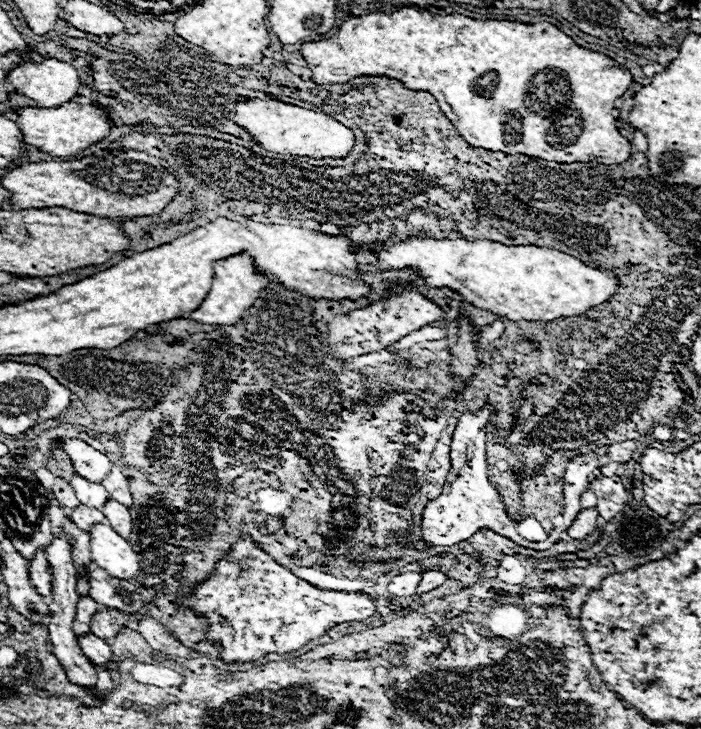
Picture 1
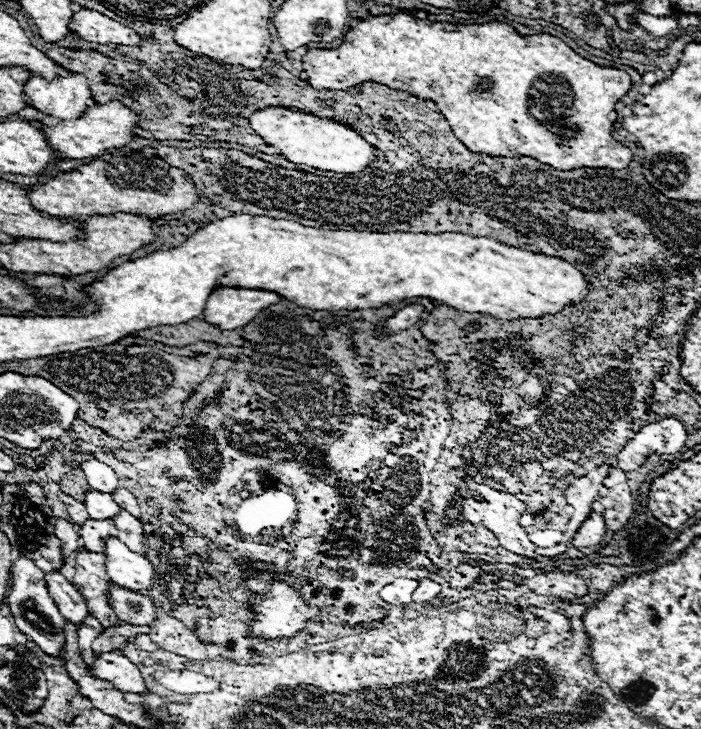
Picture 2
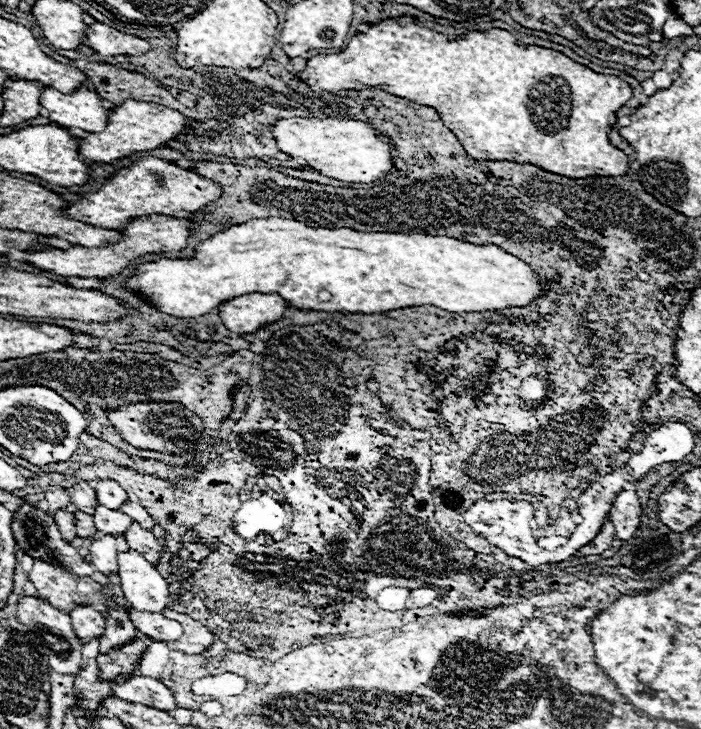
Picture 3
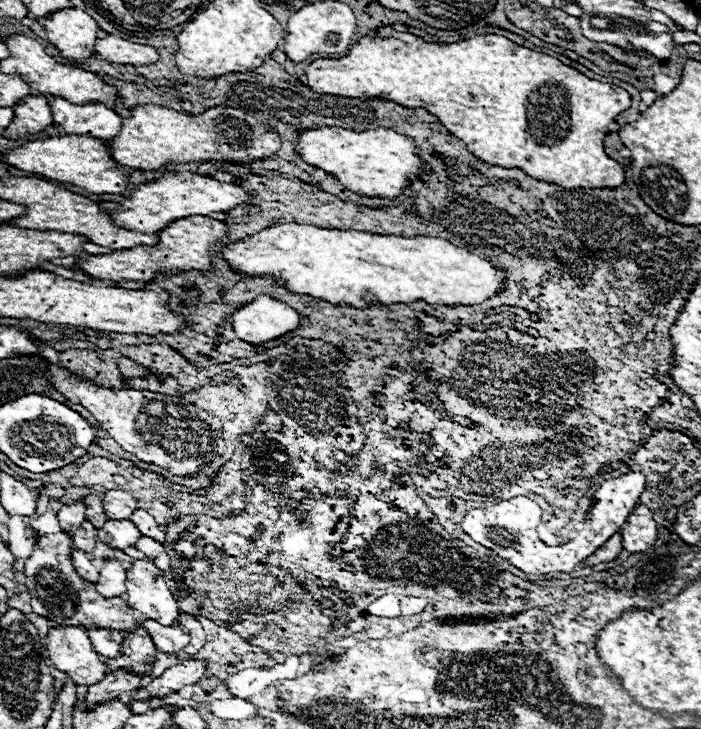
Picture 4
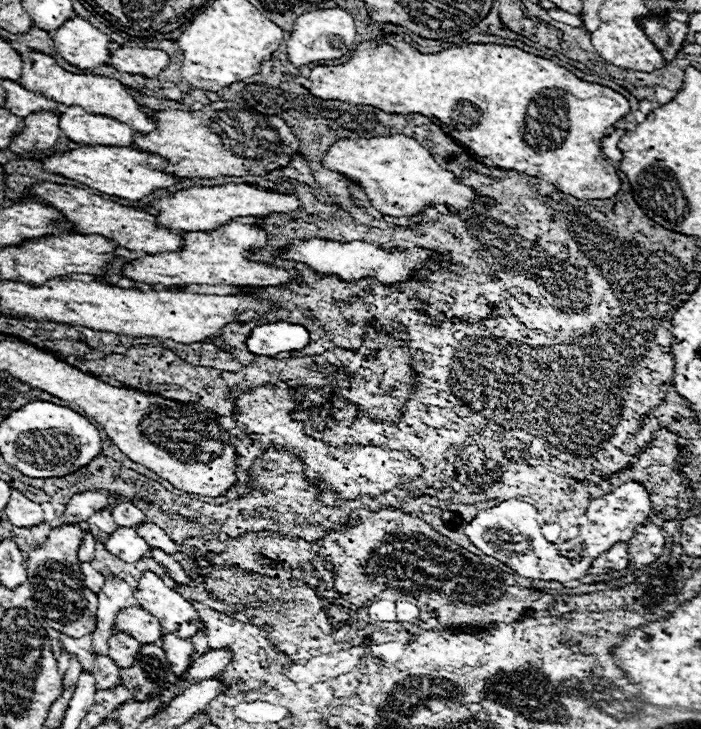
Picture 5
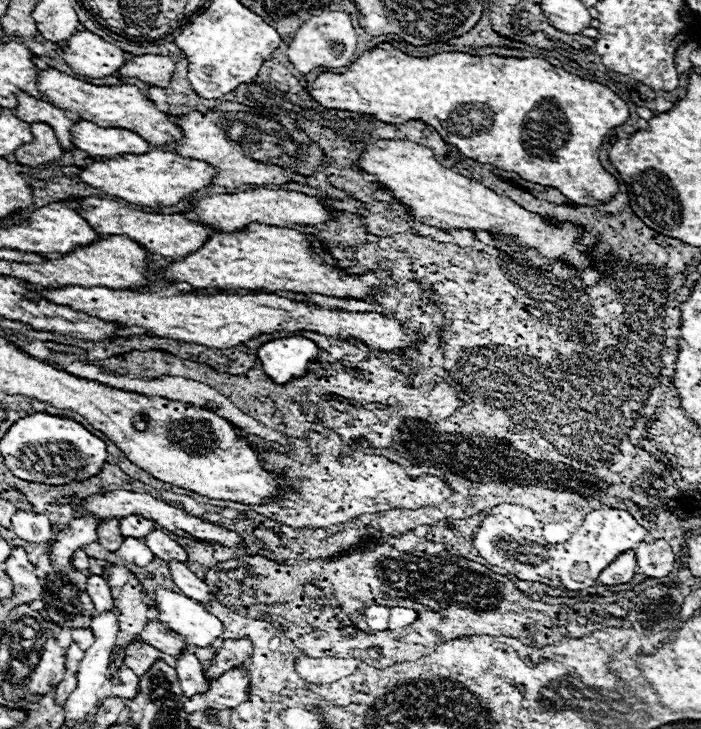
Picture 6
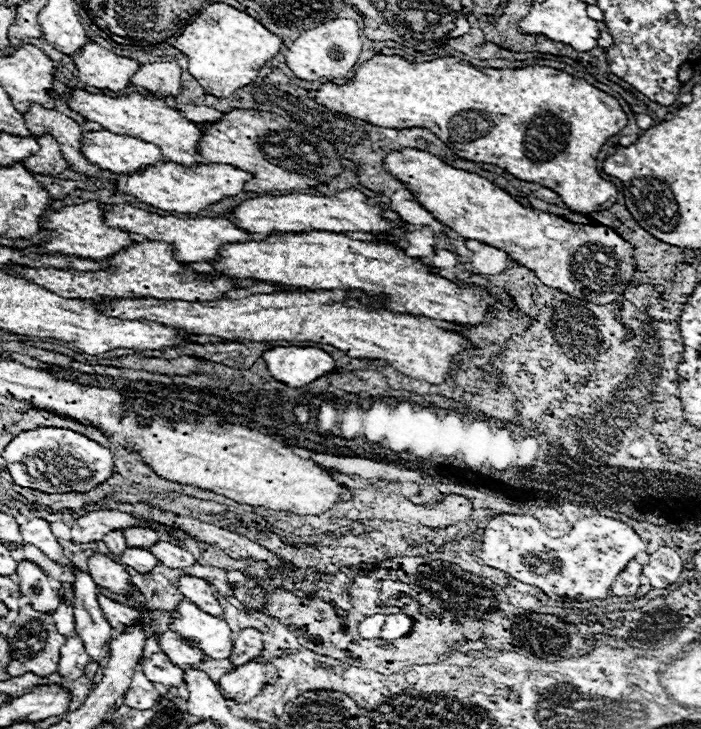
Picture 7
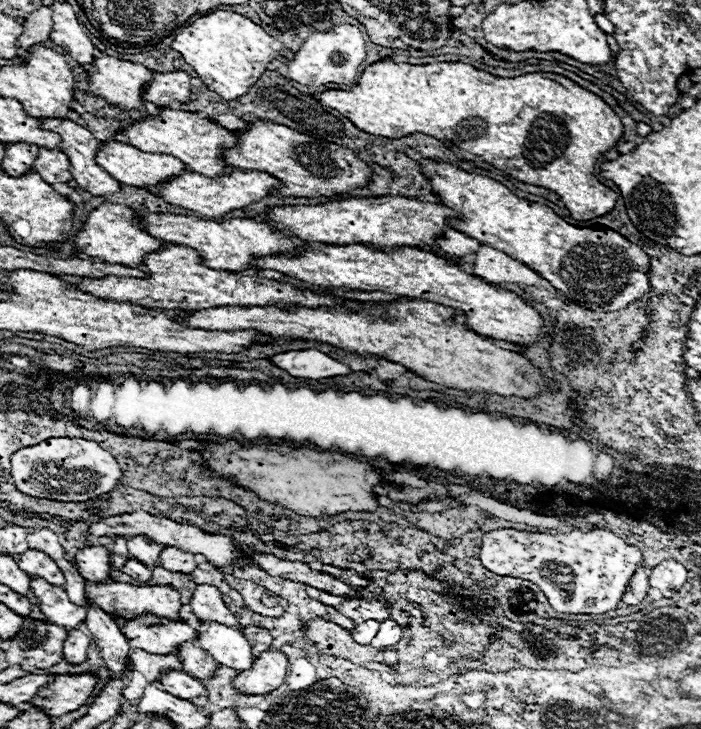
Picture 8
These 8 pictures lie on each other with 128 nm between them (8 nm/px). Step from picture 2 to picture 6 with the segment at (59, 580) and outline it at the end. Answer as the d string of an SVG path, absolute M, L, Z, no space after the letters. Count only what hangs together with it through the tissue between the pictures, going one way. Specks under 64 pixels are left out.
M132 642L124 648L126 656L124 656L124 664L136 674L136 676L142 676L160 656L162 652L152 648L150 644L146 642Z

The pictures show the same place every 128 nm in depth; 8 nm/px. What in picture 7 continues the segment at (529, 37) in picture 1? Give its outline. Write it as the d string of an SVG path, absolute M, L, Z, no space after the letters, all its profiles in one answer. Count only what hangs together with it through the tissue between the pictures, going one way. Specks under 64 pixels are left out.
M376 54L368 62L360 64L354 78L346 84L340 86L324 82L314 100L334 112L348 114L382 128L428 128L440 136L440 140L444 140L444 144L448 144L456 156L470 162L494 164L518 180L546 186L562 196L564 204L572 212L586 214L600 208L610 208L618 196L616 184L600 176L596 156L604 142L626 126L626 112L610 94L594 88L582 78L550 66L534 64L524 68L476 68L454 56L442 56L430 62L408 62L400 56Z

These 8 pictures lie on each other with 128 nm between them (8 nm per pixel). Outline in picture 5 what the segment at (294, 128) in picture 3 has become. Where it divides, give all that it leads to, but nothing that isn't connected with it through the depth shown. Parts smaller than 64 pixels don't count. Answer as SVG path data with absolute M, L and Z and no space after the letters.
M402 134L336 140L324 154L322 166L348 176L348 180L358 184L382 214L398 218L420 214L422 208L432 206L432 202L454 206L456 210L464 210L476 202L472 188L460 184L452 172L440 168L422 144Z

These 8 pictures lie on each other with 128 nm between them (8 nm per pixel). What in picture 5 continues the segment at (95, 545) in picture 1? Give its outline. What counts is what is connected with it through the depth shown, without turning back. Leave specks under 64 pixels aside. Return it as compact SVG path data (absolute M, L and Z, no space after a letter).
M144 572L140 576L134 596L138 604L160 622L162 630L184 638L202 630L202 622L198 620L194 606L168 588L154 572Z

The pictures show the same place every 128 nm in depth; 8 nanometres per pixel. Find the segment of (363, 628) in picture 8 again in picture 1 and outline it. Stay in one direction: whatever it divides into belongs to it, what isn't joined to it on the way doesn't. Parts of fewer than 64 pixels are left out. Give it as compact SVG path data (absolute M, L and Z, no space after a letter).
M404 572L404 574L398 574L388 584L388 592L394 594L394 596L412 596L412 594L416 594L418 584L420 584L418 572Z

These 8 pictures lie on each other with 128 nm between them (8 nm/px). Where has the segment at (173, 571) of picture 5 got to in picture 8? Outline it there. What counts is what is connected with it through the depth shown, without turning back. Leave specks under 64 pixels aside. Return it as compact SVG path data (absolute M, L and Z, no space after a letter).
M198 584L192 592L192 600L190 606L194 610L194 614L202 620L216 620L218 624L228 624L228 626L236 626L238 628L238 620L236 616L224 606L222 594L210 586L210 584Z

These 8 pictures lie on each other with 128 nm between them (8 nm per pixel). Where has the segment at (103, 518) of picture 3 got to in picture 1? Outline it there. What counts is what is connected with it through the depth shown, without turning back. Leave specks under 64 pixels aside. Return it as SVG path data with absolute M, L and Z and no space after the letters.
M80 474L72 476L70 478L70 484L78 496L78 500L82 504L88 504L92 508L102 508L104 502L108 500L108 492L104 490L102 484L96 484L96 482L88 482L86 478L82 478Z

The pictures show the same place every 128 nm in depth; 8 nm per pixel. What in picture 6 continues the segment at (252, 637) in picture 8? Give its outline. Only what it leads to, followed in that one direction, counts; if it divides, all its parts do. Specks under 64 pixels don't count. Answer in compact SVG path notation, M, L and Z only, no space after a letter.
M248 638L224 640L224 644L216 650L214 658L210 660L210 666L204 668L204 676L208 680L222 676L232 668L238 668L250 654L252 654L252 642Z

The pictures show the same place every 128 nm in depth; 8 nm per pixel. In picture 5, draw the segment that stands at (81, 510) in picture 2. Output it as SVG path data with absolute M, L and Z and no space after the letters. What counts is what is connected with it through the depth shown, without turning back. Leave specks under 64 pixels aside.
M86 530L84 538L82 538L82 544L80 544L80 548L78 548L78 558L80 558L80 562L84 562L84 560L92 562L92 560L94 560L94 546L96 546L96 538L90 534L90 530Z

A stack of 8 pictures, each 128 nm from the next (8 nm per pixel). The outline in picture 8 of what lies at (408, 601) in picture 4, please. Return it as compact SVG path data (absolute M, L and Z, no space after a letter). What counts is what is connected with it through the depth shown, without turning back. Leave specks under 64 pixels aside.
M384 620L380 624L378 634L372 638L372 646L374 648L386 648L386 646L392 646L392 644L400 642L400 638L402 638L400 624L394 622L394 620Z

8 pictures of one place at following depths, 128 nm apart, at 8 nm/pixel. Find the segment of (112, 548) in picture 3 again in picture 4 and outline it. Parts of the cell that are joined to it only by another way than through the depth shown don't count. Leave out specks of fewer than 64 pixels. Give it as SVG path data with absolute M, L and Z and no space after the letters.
M106 558L104 568L100 570L100 580L96 582L96 590L108 598L122 596L126 592L124 580L126 580L126 572L122 568L122 562L116 558Z

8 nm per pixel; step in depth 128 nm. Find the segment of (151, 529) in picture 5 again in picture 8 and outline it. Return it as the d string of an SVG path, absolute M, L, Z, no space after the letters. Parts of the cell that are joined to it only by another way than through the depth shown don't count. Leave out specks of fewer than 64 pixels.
M172 546L162 548L160 564L162 564L162 568L166 568L170 572L180 572L180 574L190 574L198 566L190 552L184 552L184 550L178 550Z

